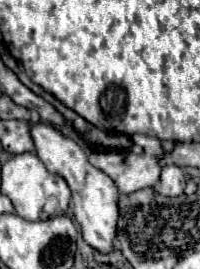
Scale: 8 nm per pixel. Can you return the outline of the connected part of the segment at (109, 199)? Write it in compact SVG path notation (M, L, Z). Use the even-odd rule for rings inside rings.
M37 121L29 125L29 133L31 139L35 143L35 151L37 157L45 163L45 167L57 175L61 175L71 193L73 193L73 215L77 219L77 223L81 225L81 233L83 239L97 251L107 253L113 249L113 239L115 239L115 225L117 225L117 217L119 217L119 209L117 209L117 187L113 183L113 179L109 175L105 175L101 169L93 167L87 159L87 153L83 151L83 147L71 139L65 137L57 127L45 123L45 121Z

